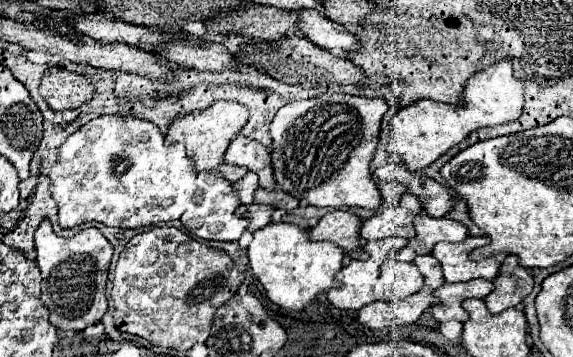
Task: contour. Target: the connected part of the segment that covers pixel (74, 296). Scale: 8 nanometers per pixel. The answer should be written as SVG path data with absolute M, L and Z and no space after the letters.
M45 218L35 230L37 264L41 268L41 300L51 312L49 320L61 330L83 330L97 324L107 312L105 282L113 256L111 242L99 232L99 228L83 228L71 238L53 232L51 222Z

